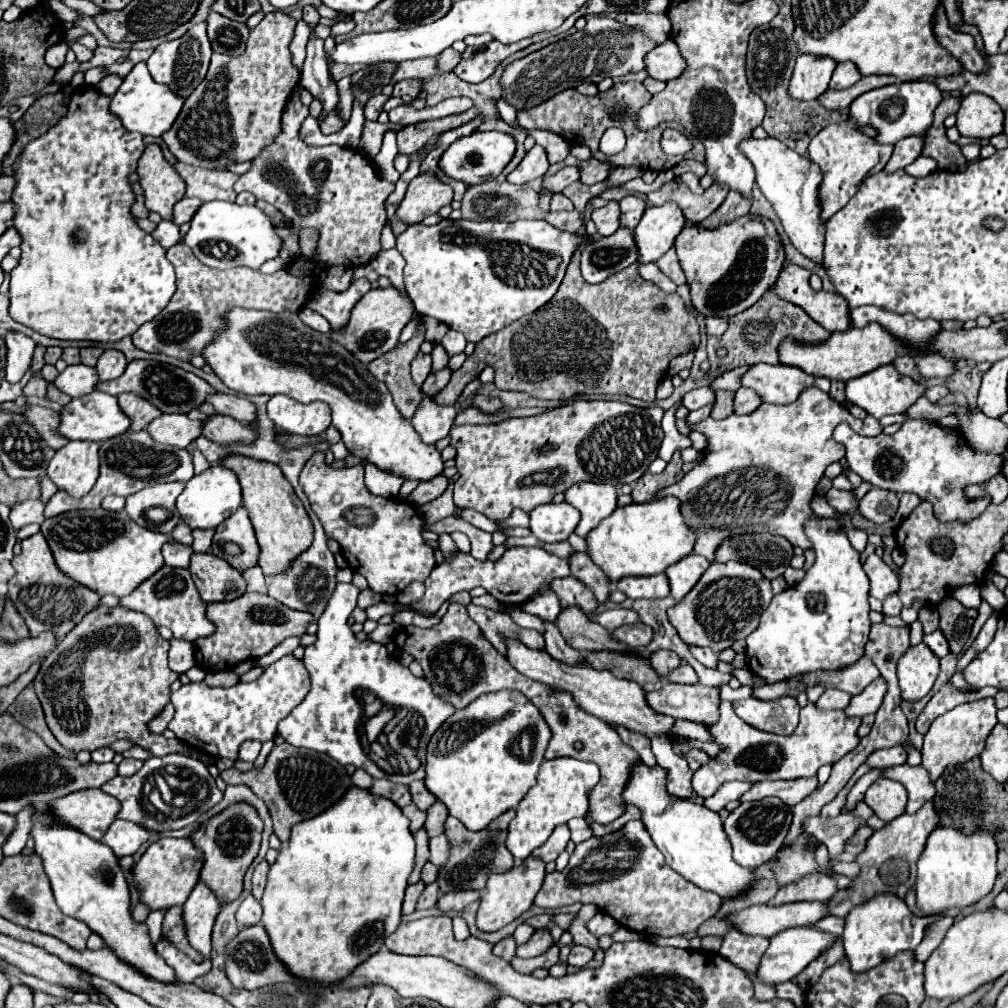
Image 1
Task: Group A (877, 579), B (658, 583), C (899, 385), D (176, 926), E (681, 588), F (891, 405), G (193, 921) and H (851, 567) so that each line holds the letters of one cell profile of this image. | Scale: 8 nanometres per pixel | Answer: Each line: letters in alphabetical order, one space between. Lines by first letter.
A
B
C F
D
E
G
H

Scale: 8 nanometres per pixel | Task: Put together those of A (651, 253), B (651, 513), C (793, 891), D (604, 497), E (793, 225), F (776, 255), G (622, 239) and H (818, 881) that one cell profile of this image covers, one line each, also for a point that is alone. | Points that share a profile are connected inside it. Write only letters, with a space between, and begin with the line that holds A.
A
B
C H
D
E
F
G

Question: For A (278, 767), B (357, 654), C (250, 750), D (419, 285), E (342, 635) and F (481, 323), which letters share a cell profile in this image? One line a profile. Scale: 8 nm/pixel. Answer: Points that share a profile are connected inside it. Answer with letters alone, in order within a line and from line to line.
A
B E
C
D F

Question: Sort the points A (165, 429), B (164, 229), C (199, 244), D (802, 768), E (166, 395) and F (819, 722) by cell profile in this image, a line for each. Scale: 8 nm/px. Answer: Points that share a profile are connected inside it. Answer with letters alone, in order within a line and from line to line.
A
B
C
D F
E

